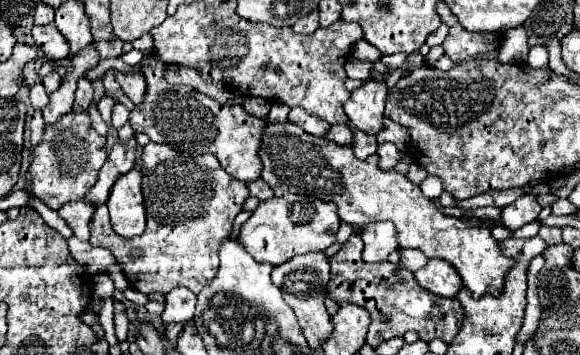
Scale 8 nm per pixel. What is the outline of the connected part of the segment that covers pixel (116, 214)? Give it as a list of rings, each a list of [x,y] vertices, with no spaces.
[[[131,169],[119,175],[107,199],[113,231],[121,237],[135,237],[145,231],[145,207],[141,195],[141,173]]]

